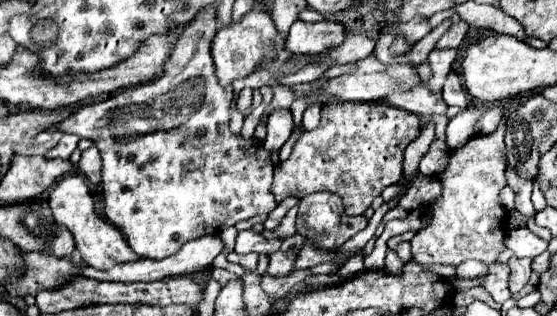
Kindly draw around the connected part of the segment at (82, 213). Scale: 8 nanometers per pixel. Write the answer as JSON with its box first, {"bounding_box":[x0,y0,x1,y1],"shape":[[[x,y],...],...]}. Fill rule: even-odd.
{"bounding_box":[48,174,138,270],"shape":[[[66,174],[62,176],[50,190],[48,196],[48,204],[50,210],[54,214],[56,224],[66,226],[76,242],[76,250],[80,252],[82,260],[86,264],[90,264],[92,268],[98,270],[108,270],[120,262],[130,262],[130,260],[138,260],[138,256],[134,252],[130,252],[130,246],[126,244],[122,232],[118,228],[114,228],[110,222],[100,220],[94,212],[94,200],[90,194],[90,188],[86,186],[86,180],[78,174]]]}

